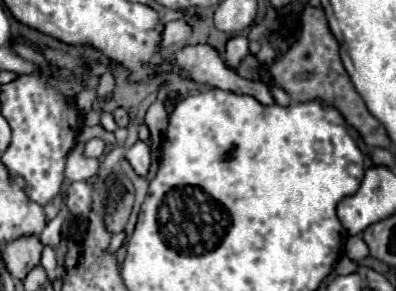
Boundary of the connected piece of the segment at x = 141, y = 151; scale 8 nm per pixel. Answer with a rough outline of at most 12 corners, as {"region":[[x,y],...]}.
{"region":[[136,142],[126,150],[138,176],[150,170],[150,146]]}

